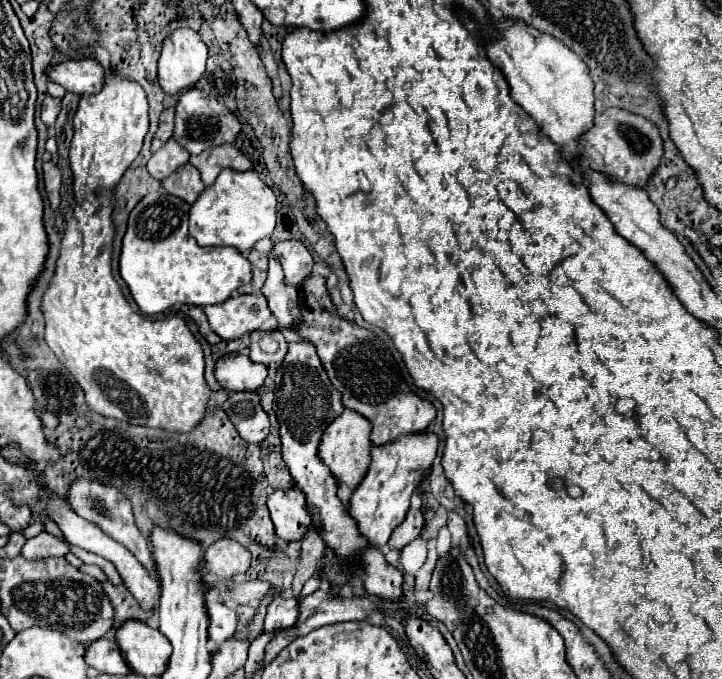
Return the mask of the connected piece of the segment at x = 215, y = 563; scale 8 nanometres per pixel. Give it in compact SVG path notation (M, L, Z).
M217 540L205 552L205 564L201 564L201 576L217 576L221 580L231 580L245 574L251 562L251 554L245 546L235 540Z

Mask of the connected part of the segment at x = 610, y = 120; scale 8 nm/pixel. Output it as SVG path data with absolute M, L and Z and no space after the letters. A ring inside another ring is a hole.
M607 108L605 112L597 114L593 128L581 136L581 158L587 166L613 176L619 182L639 188L645 188L645 182L659 166L661 154L663 140L659 128L651 120L645 120L643 116L637 116L623 108Z

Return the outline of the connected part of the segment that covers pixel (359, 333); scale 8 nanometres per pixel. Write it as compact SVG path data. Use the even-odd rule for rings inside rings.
M311 274L297 288L303 322L291 330L317 348L317 354L329 374L331 384L343 394L343 406L369 418L373 426L371 442L389 444L405 434L427 432L429 424L435 420L435 408L431 402L411 392L411 388L405 384L391 352L387 350L389 344L381 340L379 334L349 324L347 320L337 316L323 276Z

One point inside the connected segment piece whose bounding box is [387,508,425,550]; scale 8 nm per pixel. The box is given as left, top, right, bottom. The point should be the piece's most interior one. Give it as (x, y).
(409, 530)

